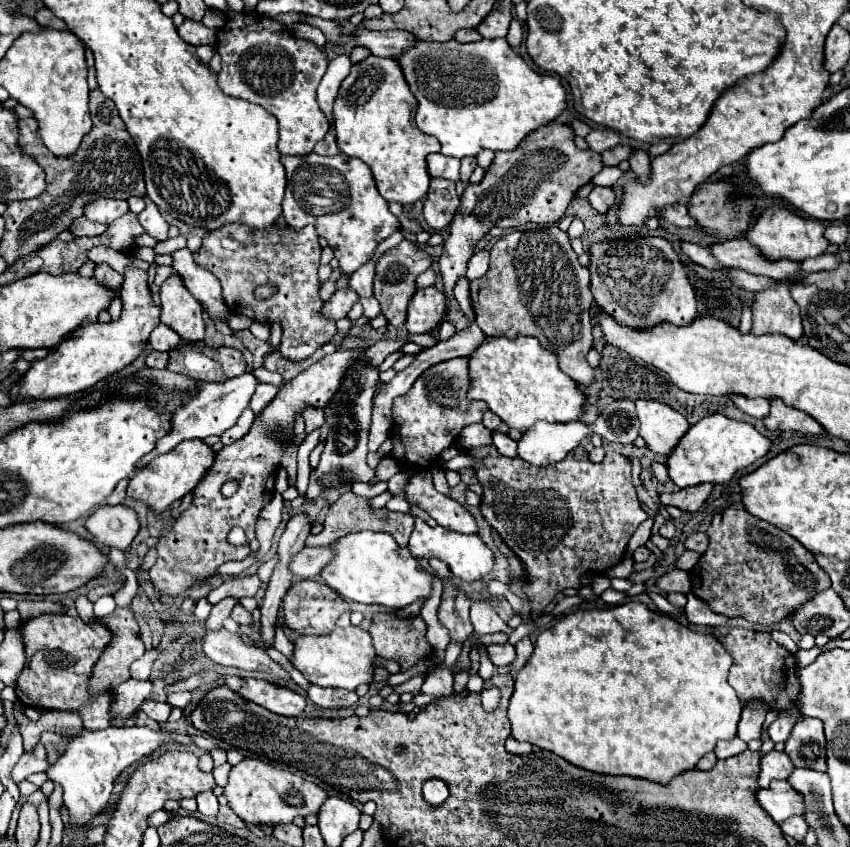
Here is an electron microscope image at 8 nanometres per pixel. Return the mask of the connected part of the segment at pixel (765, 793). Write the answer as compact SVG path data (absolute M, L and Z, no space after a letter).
M773 781L771 787L759 789L755 799L775 823L783 823L787 817L803 815L805 811L803 797L787 781Z

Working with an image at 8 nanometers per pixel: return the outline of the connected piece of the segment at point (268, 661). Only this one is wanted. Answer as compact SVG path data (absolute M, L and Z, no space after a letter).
M227 629L221 631L203 631L201 649L203 653L221 665L233 665L245 671L265 671L279 675L281 679L287 679L289 673L279 667L263 649L249 647L241 641L239 633L231 633Z

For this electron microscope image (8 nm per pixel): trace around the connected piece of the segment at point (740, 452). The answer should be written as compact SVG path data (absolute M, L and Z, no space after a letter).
M709 415L689 427L685 437L679 441L677 449L667 461L667 473L673 483L681 489L701 485L701 483L729 483L733 475L759 457L763 457L771 447L771 441L761 435L751 423L729 419L725 415Z

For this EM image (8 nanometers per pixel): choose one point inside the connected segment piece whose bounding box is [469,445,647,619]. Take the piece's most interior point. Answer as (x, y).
(562, 520)

